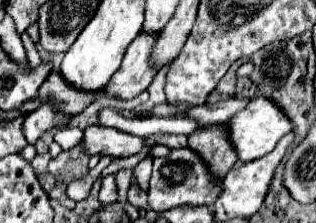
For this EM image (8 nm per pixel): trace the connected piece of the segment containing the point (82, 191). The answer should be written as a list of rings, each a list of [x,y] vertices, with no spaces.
[[[101,159],[89,175],[85,175],[85,177],[79,179],[79,181],[70,182],[66,190],[67,197],[75,202],[84,200],[85,197],[89,195],[93,183],[99,179],[101,171],[103,171],[111,161],[115,161],[115,159]]]

